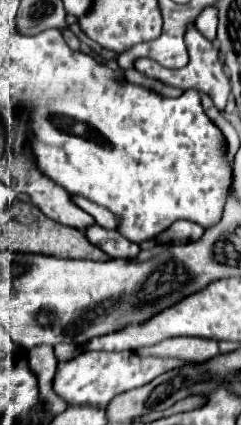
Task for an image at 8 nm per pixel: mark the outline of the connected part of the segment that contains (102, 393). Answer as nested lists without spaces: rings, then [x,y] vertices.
[[[85,351],[71,361],[59,363],[57,375],[53,381],[53,389],[57,395],[61,395],[69,405],[77,403],[93,403],[99,407],[107,407],[109,401],[129,389],[141,387],[149,381],[153,381],[157,375],[165,373],[167,369],[175,369],[185,365],[179,359],[161,359],[161,357],[139,357],[135,351],[121,351],[121,353],[109,353],[109,351]]]

